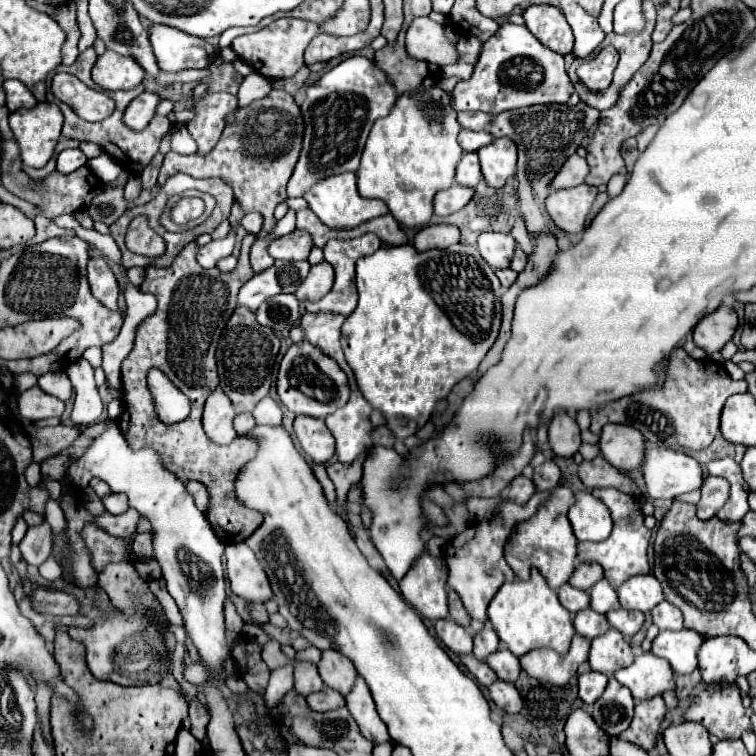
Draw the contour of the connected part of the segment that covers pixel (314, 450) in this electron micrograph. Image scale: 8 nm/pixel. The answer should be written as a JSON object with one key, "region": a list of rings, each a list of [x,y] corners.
{"region":[[[297,416],[293,422],[293,430],[301,444],[301,450],[313,462],[327,462],[333,458],[335,440],[329,434],[323,420],[311,418],[311,416]]]}

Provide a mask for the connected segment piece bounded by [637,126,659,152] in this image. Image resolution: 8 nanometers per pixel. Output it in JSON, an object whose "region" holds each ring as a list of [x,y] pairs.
{"region":[[[647,126],[645,130],[641,130],[641,134],[637,134],[637,142],[639,142],[639,152],[643,152],[647,148],[647,144],[653,140],[653,136],[657,134],[659,126]]]}

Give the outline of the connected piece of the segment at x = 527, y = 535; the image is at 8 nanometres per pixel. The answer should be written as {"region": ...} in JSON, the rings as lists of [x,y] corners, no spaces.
{"region":[[[559,486],[545,502],[541,502],[537,512],[529,520],[519,522],[513,528],[505,544],[505,560],[513,568],[517,578],[521,580],[529,578],[529,568],[535,566],[553,590],[557,590],[569,580],[569,576],[575,570],[575,548],[577,548],[577,538],[573,536],[571,524],[567,520],[567,510],[571,504],[573,504],[573,492],[567,486]]]}

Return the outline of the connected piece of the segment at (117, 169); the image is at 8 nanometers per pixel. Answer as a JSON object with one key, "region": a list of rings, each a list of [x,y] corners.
{"region":[[[105,152],[101,156],[97,156],[97,158],[91,158],[87,164],[99,176],[99,180],[105,182],[105,184],[115,182],[125,172],[123,166],[115,158],[111,158],[109,154],[105,154]]]}

